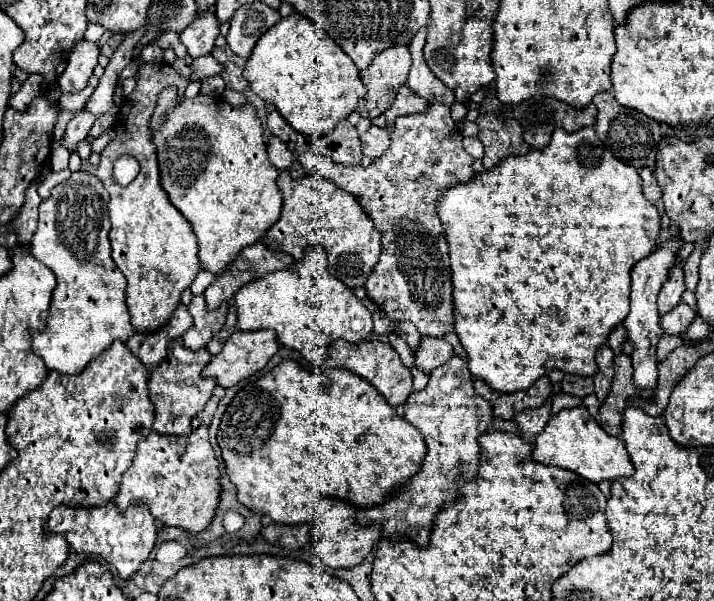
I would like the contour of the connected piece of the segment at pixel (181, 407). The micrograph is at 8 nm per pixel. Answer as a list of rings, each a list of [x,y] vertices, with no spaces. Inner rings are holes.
[[[207,349],[189,353],[189,359],[179,359],[173,353],[151,371],[149,377],[149,399],[155,405],[155,423],[153,429],[161,435],[187,435],[191,433],[191,419],[197,417],[211,399],[215,381],[203,377],[203,367],[209,363],[211,355]],[[193,359],[193,361],[191,361]]]

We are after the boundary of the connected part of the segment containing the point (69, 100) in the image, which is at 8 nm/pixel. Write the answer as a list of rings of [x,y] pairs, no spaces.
[[[89,85],[79,93],[62,94],[59,100],[59,108],[63,111],[79,111],[84,108],[93,91],[94,88]]]

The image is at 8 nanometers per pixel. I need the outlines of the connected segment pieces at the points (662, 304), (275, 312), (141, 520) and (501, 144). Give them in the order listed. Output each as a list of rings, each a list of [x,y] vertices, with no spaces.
[[[675,265],[669,273],[669,281],[667,285],[663,285],[659,297],[657,297],[657,305],[659,305],[659,315],[669,313],[675,305],[679,305],[681,295],[685,291],[685,283],[683,283],[683,269],[679,265]]]
[[[323,249],[307,251],[305,257],[299,263],[295,263],[293,267],[277,271],[277,273],[269,273],[267,277],[261,277],[261,279],[255,279],[255,281],[243,285],[243,289],[239,289],[233,299],[235,299],[235,307],[237,307],[237,329],[241,329],[241,331],[271,329],[271,331],[275,331],[281,345],[301,353],[305,359],[309,359],[317,365],[321,365],[325,361],[327,349],[333,341],[345,339],[351,343],[359,343],[359,341],[365,341],[373,331],[371,313],[363,307],[363,303],[355,297],[355,293],[347,285],[343,285],[339,279],[335,279],[327,271],[327,257],[325,257]]]
[[[113,501],[105,507],[63,507],[59,505],[49,515],[51,533],[63,533],[75,553],[95,553],[111,563],[123,581],[139,571],[139,565],[149,559],[149,553],[157,541],[157,523],[151,517],[147,505],[131,505],[125,513],[119,513]]]
[[[487,113],[477,119],[477,125],[479,125],[479,139],[485,147],[483,157],[485,169],[493,169],[505,157],[529,153],[529,145],[523,141],[521,125],[515,119]]]

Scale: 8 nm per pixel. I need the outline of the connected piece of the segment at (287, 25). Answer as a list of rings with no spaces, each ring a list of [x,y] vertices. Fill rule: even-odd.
[[[299,13],[281,19],[259,39],[247,59],[243,75],[255,95],[275,105],[281,117],[297,133],[311,137],[331,133],[341,119],[357,109],[357,101],[365,95],[365,87],[353,61],[325,31]]]

